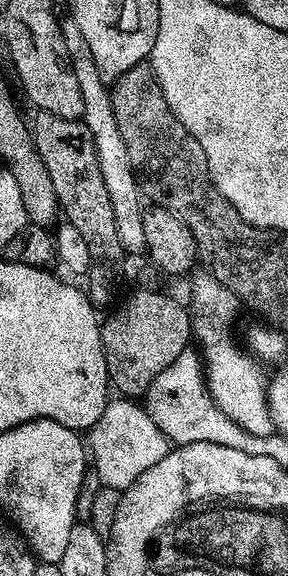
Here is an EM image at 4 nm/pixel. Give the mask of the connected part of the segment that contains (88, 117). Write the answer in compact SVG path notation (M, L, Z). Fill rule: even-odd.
M71 22L65 24L60 28L60 34L66 46L68 60L72 63L74 78L78 78L78 90L82 90L82 106L84 107L82 123L86 125L94 138L98 166L102 170L102 182L106 182L106 190L110 194L110 206L114 206L114 222L118 226L118 238L125 249L143 249L144 212L142 207L140 208L142 192L138 187L138 177L130 166L130 154L126 150L126 142L122 142L122 134L118 134L118 122L114 118L111 93L106 87L106 82L98 74L98 68L94 66L94 58L90 58L90 46L86 46L86 38L82 38L82 30L78 30Z

